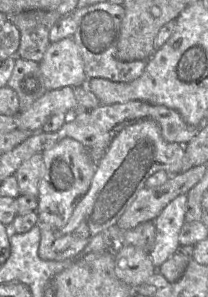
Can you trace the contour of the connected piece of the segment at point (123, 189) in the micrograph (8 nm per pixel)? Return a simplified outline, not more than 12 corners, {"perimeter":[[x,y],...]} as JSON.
{"perimeter":[[145,119],[122,129],[62,228],[37,222],[38,255],[63,261],[115,227],[184,146]]}

